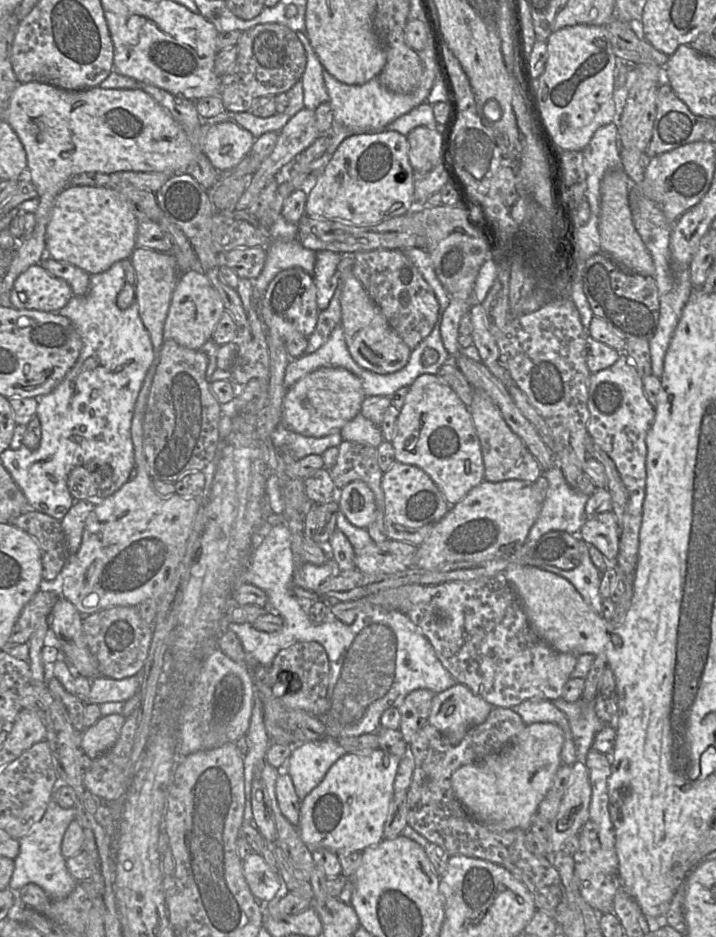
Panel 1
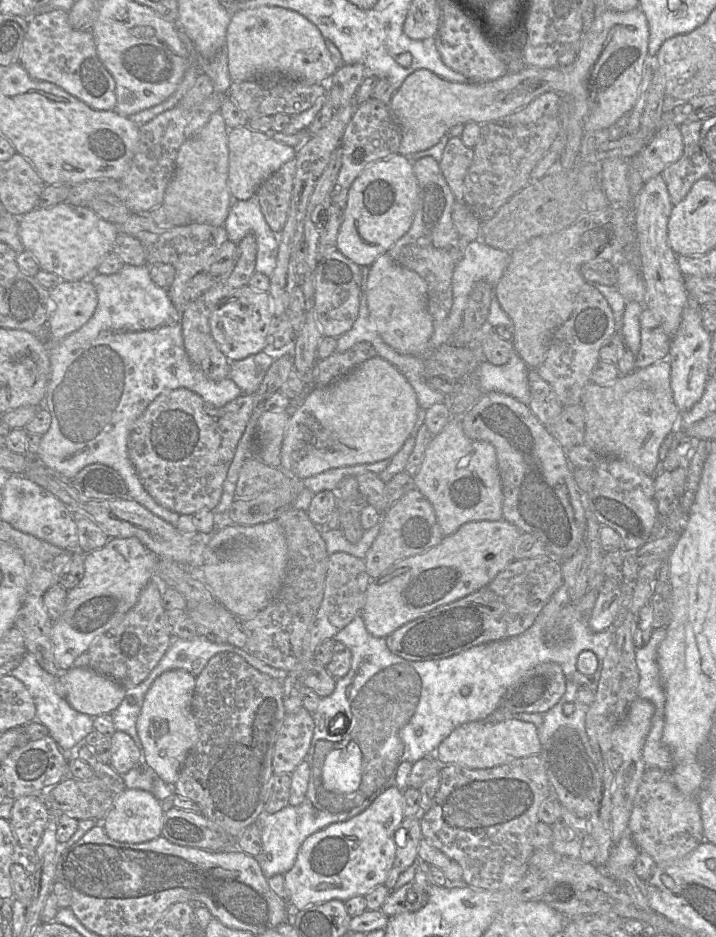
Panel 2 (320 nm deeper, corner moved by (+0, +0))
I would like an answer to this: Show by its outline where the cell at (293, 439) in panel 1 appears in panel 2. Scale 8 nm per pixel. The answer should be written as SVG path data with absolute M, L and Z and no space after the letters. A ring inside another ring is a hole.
M382 460L369 464L356 464L331 468L319 474L300 479L303 486L313 493L323 490L335 492L339 482L346 476L357 476L365 471L380 474L389 464L390 460Z

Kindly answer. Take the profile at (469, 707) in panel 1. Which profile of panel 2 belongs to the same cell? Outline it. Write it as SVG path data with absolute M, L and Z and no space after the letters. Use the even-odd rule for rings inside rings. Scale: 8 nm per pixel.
M514 717L500 721L473 721L455 728L438 746L435 758L440 764L455 764L469 769L486 769L514 759L540 754L539 729L531 722Z

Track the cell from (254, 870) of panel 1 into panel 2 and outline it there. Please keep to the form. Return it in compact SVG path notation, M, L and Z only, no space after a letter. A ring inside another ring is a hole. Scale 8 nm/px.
M393 785L381 792L358 815L308 836L302 843L293 867L284 876L289 905L302 910L309 905L338 899L343 902L353 896L365 896L375 887L385 884L394 865L395 833L404 819L402 791Z

